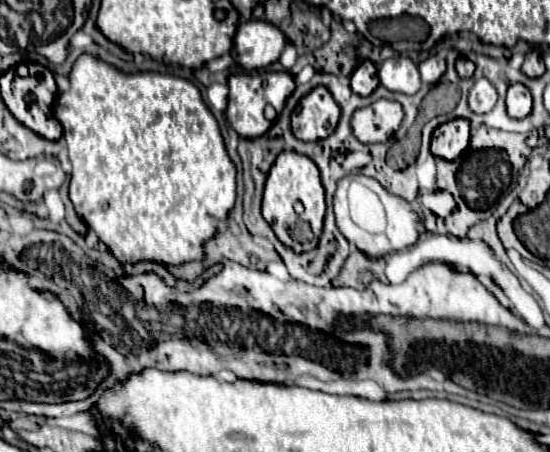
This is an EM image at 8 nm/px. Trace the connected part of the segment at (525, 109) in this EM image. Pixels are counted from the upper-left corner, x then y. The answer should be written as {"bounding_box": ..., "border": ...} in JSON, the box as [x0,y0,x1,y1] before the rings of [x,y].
{"bounding_box":[506,84,532,118],"border":[[[512,84],[506,94],[506,110],[512,118],[524,118],[532,110],[532,96],[526,86]]]}

